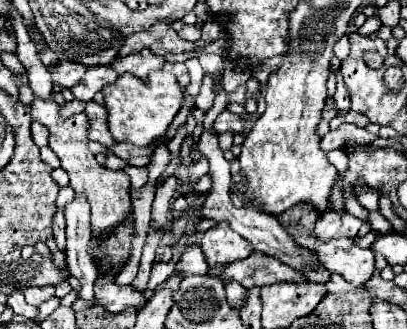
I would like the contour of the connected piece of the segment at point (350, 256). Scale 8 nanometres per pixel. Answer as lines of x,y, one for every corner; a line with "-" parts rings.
290,227
288,233
292,239
318,255
318,261
330,271
342,275
354,287
366,287
368,279
374,275
374,253
354,245
352,239
332,239
318,241
314,231
302,227

